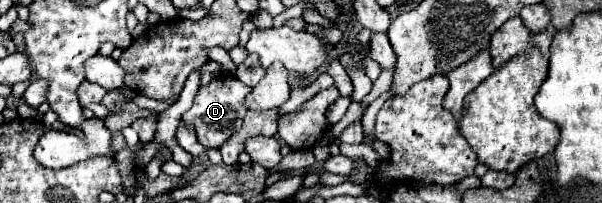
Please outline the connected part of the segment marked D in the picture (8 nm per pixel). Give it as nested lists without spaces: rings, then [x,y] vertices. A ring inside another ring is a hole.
[[[221,75],[219,79],[211,81],[207,87],[199,89],[193,107],[183,115],[183,121],[195,123],[197,141],[201,145],[205,145],[205,147],[223,145],[223,141],[227,141],[227,137],[231,137],[231,133],[235,133],[235,129],[239,129],[239,125],[243,123],[243,115],[247,113],[243,99],[249,91],[251,91],[251,87],[241,83],[237,77]]]

